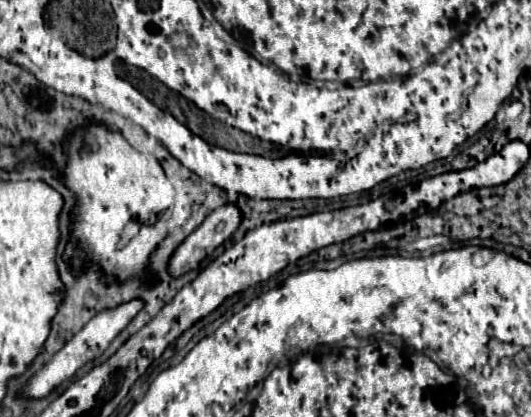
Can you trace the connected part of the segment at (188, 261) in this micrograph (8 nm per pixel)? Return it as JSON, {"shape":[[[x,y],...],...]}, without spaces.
{"shape":[[[225,204],[213,210],[203,224],[191,232],[173,252],[167,264],[167,272],[179,278],[191,270],[197,270],[201,262],[213,254],[213,250],[223,244],[239,226],[241,212],[235,204]]]}

